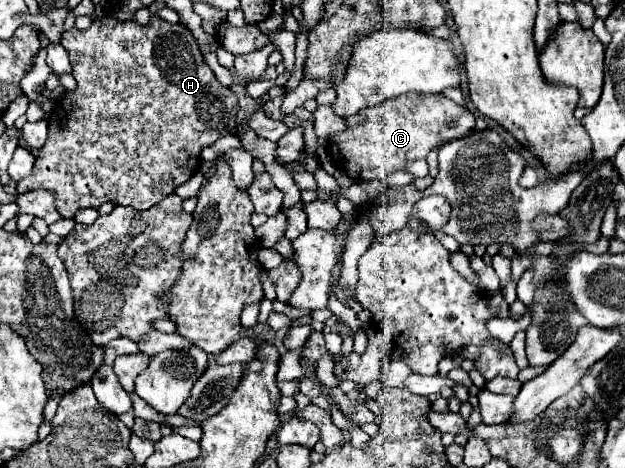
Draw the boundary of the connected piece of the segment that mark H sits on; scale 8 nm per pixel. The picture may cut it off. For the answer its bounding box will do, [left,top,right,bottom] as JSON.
[16,16,238,218]

